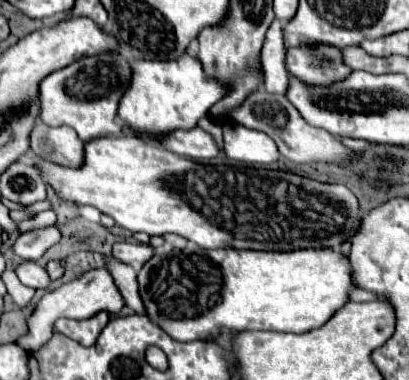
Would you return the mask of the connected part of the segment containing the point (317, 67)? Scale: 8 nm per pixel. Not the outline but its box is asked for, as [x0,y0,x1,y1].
[285,43,353,85]

